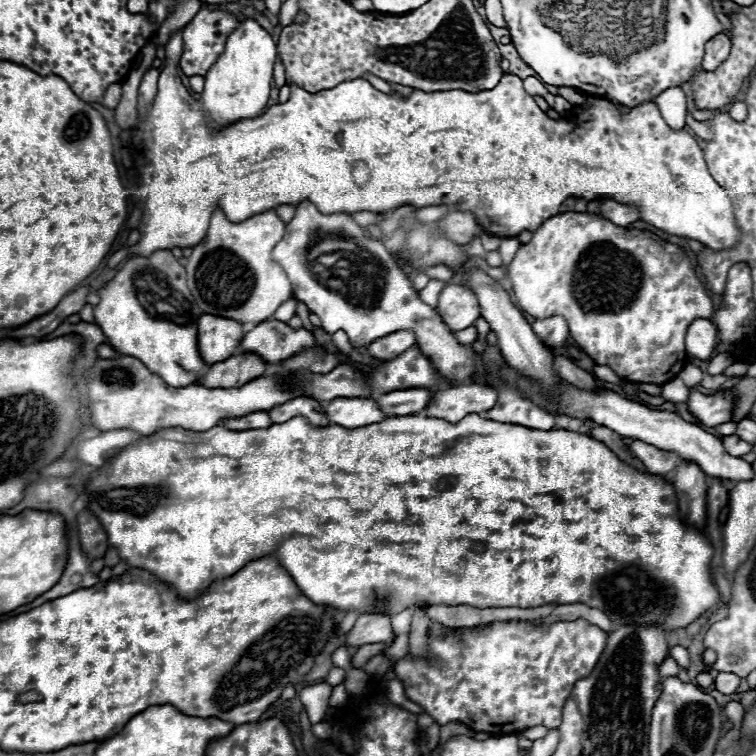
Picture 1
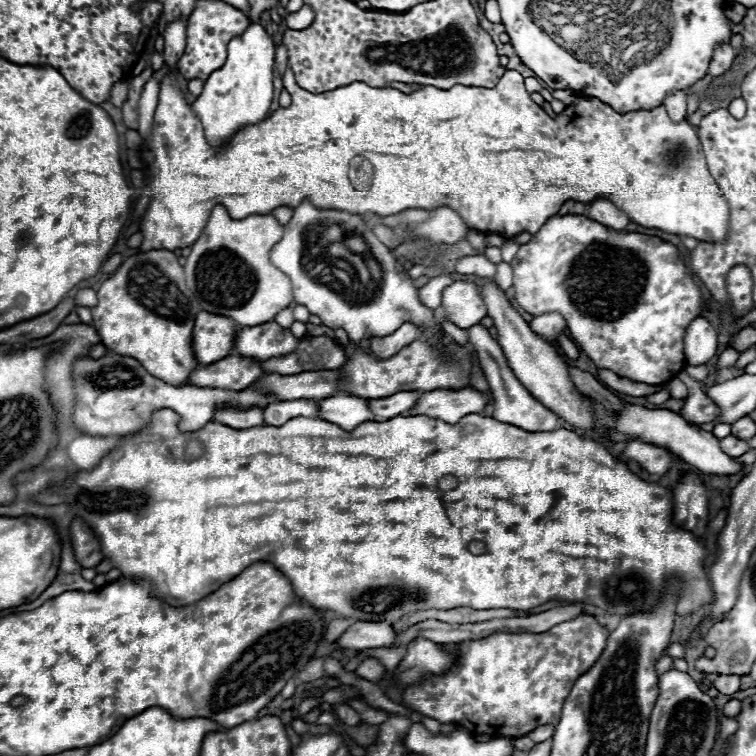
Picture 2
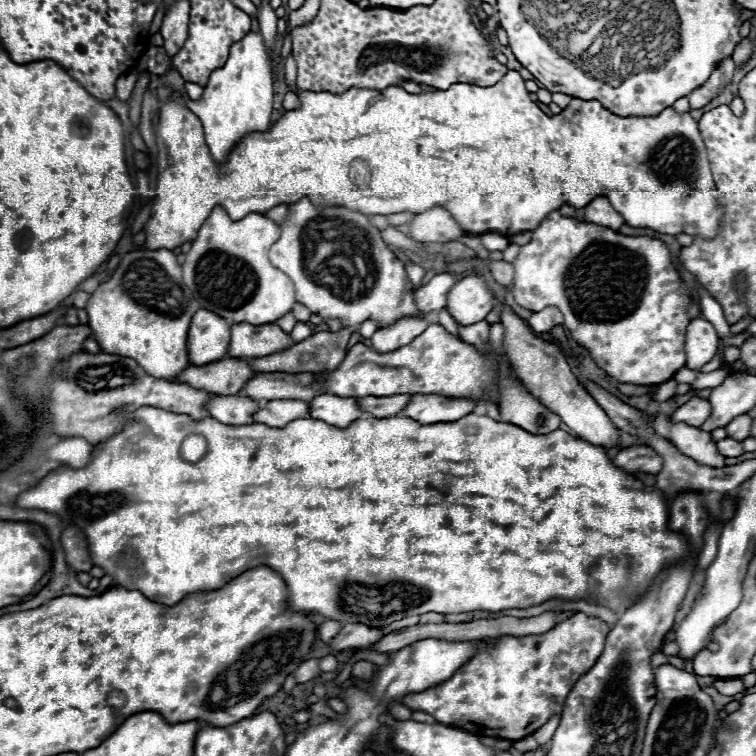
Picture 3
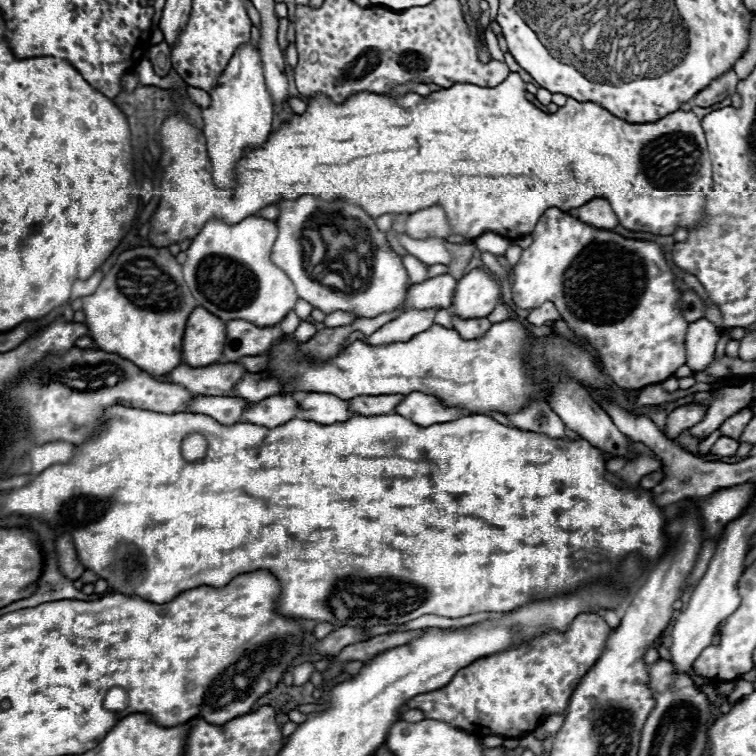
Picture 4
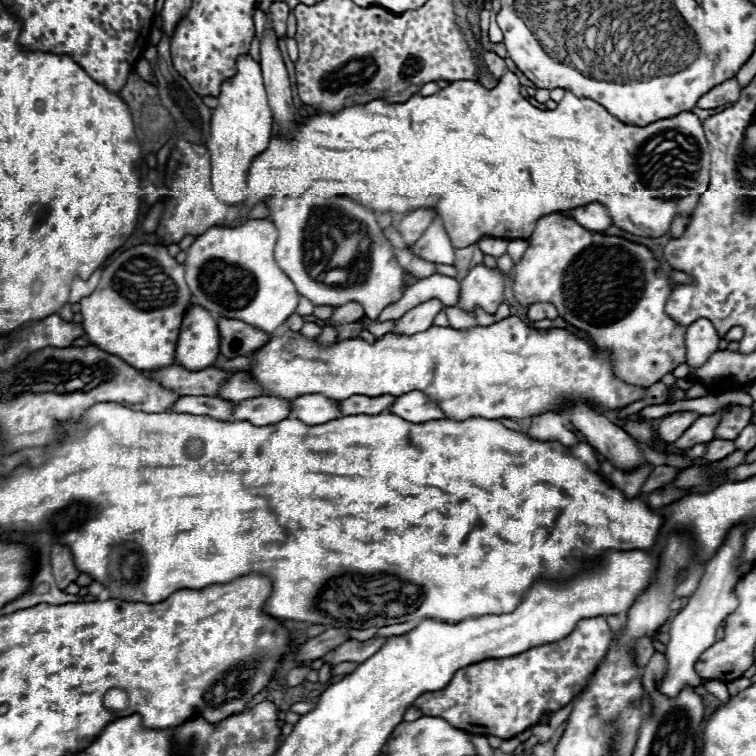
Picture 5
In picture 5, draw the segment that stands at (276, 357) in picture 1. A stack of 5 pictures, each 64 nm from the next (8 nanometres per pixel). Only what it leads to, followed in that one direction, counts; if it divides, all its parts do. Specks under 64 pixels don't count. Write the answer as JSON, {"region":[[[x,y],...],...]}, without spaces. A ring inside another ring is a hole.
{"region":[[[218,316],[216,322],[220,330],[220,354],[224,358],[248,356],[270,340],[270,334],[252,328],[242,320],[224,320],[224,316]]]}

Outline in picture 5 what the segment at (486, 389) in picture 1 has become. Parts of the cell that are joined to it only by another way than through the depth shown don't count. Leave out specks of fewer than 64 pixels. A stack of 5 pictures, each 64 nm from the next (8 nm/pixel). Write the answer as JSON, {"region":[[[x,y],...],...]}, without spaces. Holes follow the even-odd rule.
{"region":[[[406,392],[404,396],[398,396],[388,410],[408,422],[428,422],[446,418],[440,408],[432,404],[422,392]]]}

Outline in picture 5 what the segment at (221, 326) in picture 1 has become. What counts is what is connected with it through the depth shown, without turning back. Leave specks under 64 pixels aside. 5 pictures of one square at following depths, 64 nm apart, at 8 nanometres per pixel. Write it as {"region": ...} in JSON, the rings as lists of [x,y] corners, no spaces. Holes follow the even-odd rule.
{"region":[[[192,306],[184,314],[184,324],[180,328],[180,340],[176,346],[176,364],[198,372],[214,364],[220,356],[220,336],[216,318],[200,308]]]}

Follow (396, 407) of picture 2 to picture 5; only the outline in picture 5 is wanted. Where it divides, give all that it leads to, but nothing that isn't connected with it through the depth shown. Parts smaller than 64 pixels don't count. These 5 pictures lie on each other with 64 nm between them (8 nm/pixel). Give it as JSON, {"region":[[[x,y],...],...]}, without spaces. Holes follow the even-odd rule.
{"region":[[[350,396],[348,400],[340,400],[338,408],[342,416],[354,414],[380,414],[394,402],[392,396]]]}

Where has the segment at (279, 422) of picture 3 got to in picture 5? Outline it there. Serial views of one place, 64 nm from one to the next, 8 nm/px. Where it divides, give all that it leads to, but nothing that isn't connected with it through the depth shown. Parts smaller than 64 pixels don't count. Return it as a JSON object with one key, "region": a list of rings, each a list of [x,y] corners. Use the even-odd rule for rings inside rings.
{"region":[[[260,396],[260,400],[242,400],[234,404],[234,420],[248,420],[254,426],[276,424],[290,418],[290,400]]]}

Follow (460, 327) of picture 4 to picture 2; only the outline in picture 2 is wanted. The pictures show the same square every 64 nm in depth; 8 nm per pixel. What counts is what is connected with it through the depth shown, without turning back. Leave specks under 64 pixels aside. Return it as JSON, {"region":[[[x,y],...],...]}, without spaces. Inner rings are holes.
{"region":[[[474,324],[472,328],[468,328],[468,342],[474,346],[478,358],[480,358],[480,366],[486,374],[486,380],[490,384],[492,396],[494,396],[494,418],[506,424],[514,424],[518,428],[524,428],[528,432],[552,432],[556,430],[556,414],[552,414],[548,408],[544,408],[514,376],[514,372],[508,368],[508,362],[498,346],[498,342],[490,336],[488,328],[484,328],[482,324]]]}

